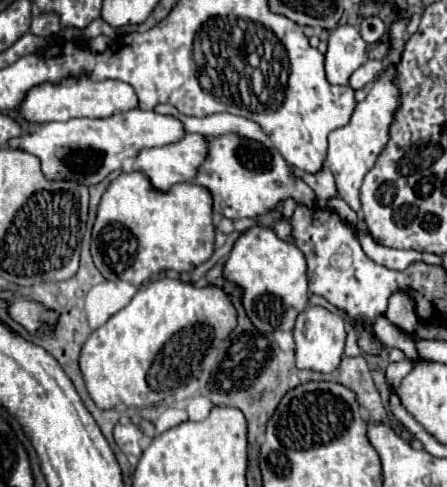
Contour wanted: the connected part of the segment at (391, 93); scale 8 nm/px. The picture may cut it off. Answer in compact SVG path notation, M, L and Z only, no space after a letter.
M389 65L379 79L373 83L371 91L367 93L365 101L359 101L355 105L355 111L351 115L351 121L329 133L329 151L327 151L327 167L335 175L335 185L337 185L337 195L356 212L361 210L360 189L363 183L363 177L367 171L375 165L377 155L385 147L389 139L389 125L393 121L395 109L399 105L399 91L393 85L395 77L395 67Z

